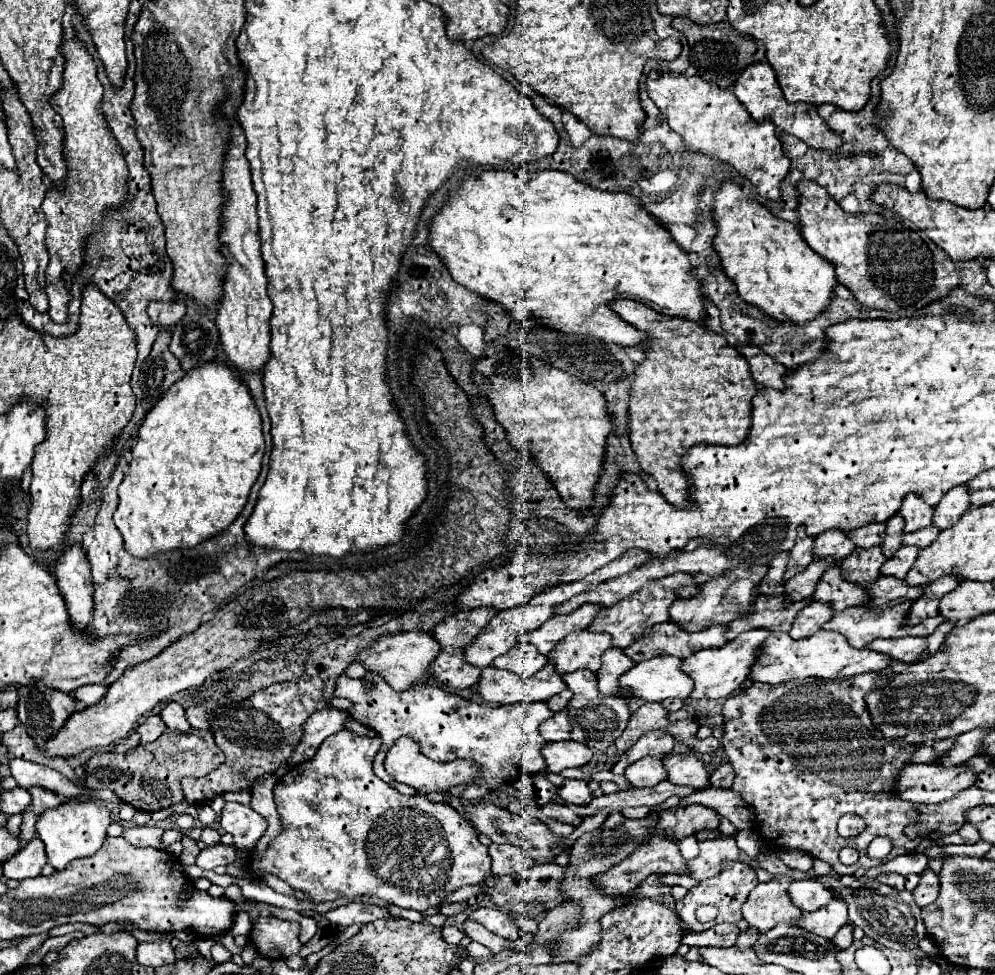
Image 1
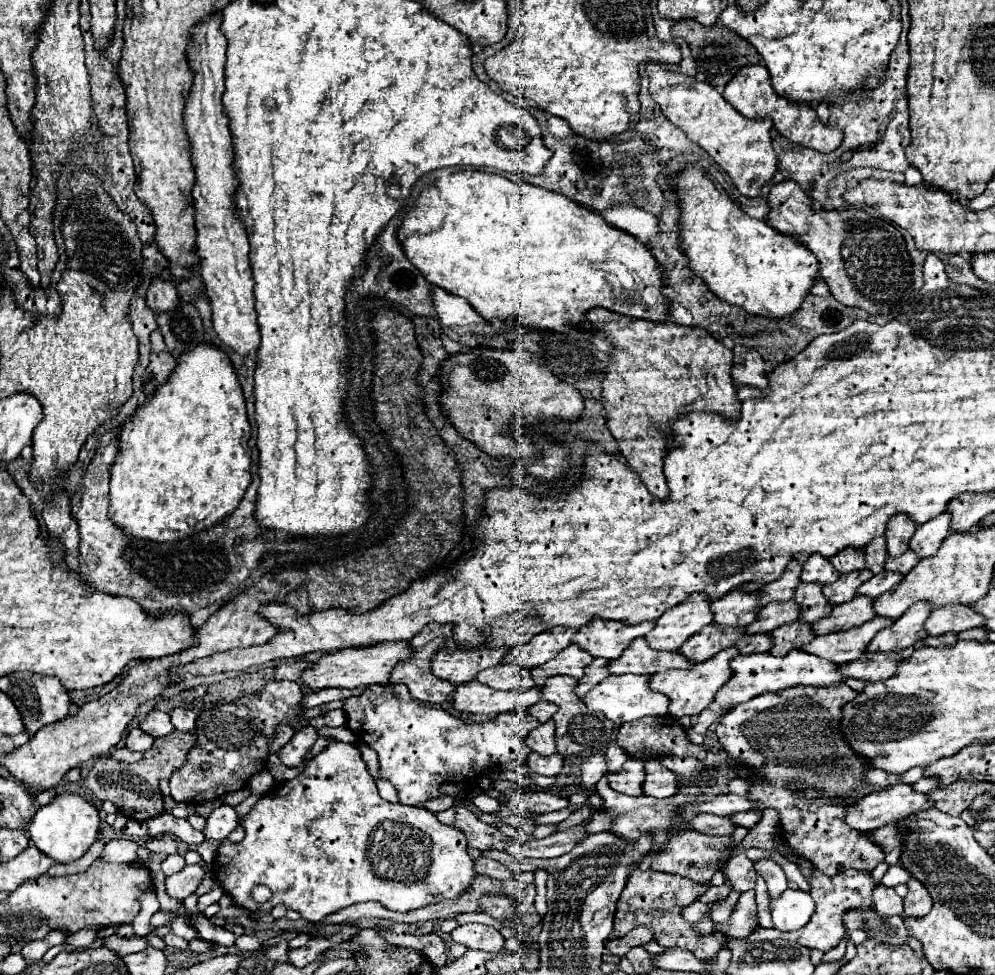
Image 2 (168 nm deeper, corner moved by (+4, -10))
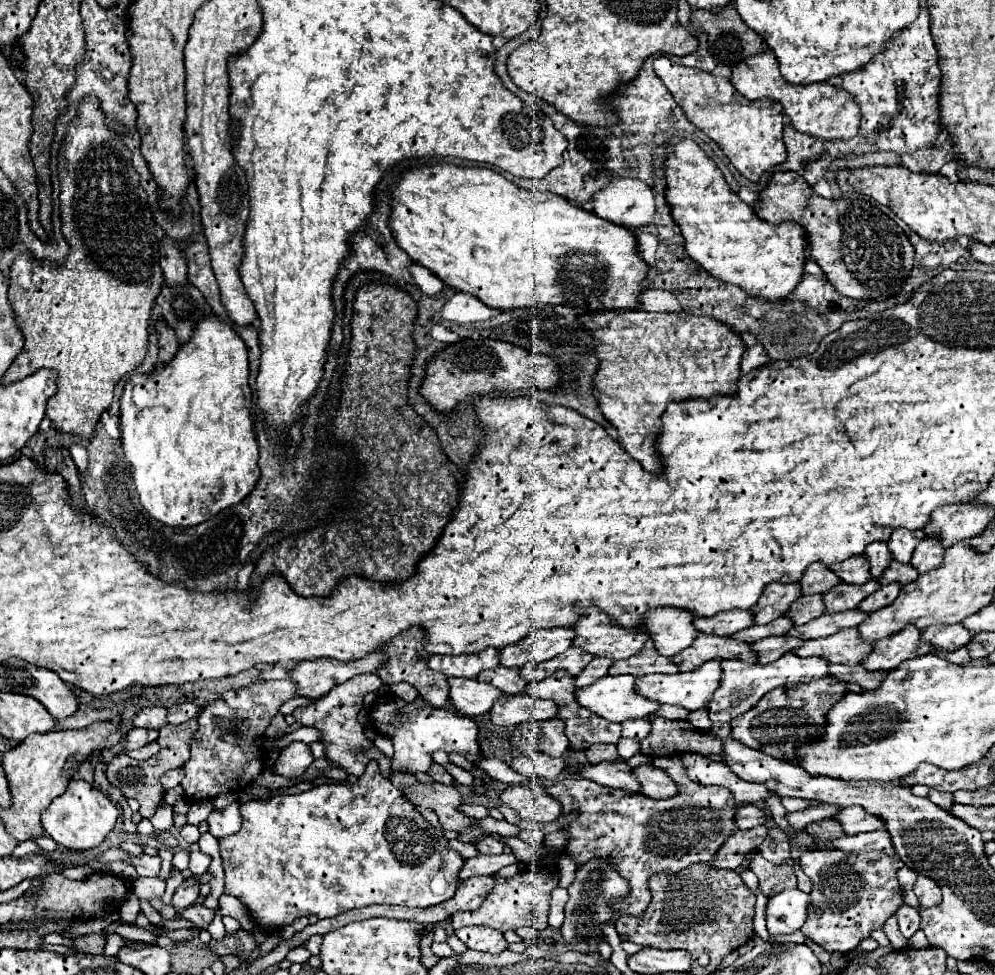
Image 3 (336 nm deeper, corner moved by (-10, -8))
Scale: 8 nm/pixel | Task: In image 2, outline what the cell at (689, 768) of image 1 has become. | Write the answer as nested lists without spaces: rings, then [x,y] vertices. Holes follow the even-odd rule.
[[[648,760],[644,764],[644,794],[646,796],[654,796],[654,798],[670,798],[678,792],[678,778],[676,774],[672,774],[670,770],[666,770],[660,762],[656,760]]]

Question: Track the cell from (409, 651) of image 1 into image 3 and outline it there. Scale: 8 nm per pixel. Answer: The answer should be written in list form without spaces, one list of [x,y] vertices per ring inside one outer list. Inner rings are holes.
[[[372,652],[354,662],[342,662],[334,658],[316,658],[298,662],[292,668],[292,680],[298,682],[298,696],[322,698],[336,684],[342,684],[354,676],[376,672],[386,662],[386,654]]]

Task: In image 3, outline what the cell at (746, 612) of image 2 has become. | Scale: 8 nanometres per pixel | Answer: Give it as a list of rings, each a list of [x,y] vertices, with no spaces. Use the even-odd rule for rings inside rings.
[[[730,610],[710,618],[694,618],[694,626],[700,632],[714,632],[718,636],[736,634],[744,628],[750,628],[752,624],[754,624],[754,616],[750,610]]]

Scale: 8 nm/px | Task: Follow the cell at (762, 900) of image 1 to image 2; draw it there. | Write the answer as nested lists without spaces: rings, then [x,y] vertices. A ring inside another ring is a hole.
[[[760,858],[754,862],[754,868],[756,872],[766,880],[768,884],[768,892],[770,892],[770,898],[778,898],[786,888],[788,888],[788,882],[786,882],[786,874],[784,870],[772,860],[772,858]]]

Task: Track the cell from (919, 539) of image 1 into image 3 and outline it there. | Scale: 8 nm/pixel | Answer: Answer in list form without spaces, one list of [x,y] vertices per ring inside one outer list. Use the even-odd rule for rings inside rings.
[[[894,560],[890,564],[890,568],[886,568],[886,572],[878,578],[880,584],[890,584],[890,582],[900,582],[900,584],[908,584],[914,582],[918,578],[918,570],[912,564],[902,564],[898,560]]]

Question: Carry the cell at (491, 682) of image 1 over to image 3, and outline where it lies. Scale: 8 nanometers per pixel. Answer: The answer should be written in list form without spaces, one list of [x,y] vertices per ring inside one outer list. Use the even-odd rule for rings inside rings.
[[[448,678],[450,684],[450,700],[456,706],[458,712],[466,714],[466,716],[478,716],[484,712],[490,712],[490,708],[494,706],[494,702],[498,700],[498,696],[506,696],[502,694],[498,688],[486,684],[486,682],[478,682],[478,680],[468,680],[468,678]]]

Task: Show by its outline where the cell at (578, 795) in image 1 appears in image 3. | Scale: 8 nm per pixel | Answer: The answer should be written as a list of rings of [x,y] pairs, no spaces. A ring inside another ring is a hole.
[[[510,786],[500,794],[500,798],[524,820],[530,820],[534,824],[552,822],[562,814],[562,804],[544,792],[544,788],[532,790],[530,786]]]

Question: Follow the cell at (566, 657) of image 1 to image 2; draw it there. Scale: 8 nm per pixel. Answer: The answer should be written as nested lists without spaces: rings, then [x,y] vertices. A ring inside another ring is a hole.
[[[570,644],[560,654],[556,654],[556,658],[548,660],[544,666],[538,666],[538,676],[534,678],[534,682],[536,682],[536,686],[544,686],[546,678],[558,676],[558,674],[566,674],[566,676],[572,676],[572,678],[582,678],[584,668],[590,662],[592,662],[592,656],[586,650],[580,650],[580,646]]]

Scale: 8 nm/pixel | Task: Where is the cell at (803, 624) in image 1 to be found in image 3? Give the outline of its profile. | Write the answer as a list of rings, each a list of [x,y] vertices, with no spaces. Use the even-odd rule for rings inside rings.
[[[770,636],[770,638],[758,640],[754,644],[754,650],[758,652],[758,662],[766,664],[766,662],[778,660],[786,652],[800,648],[804,642],[806,640],[800,640],[800,638],[794,638],[794,636]]]

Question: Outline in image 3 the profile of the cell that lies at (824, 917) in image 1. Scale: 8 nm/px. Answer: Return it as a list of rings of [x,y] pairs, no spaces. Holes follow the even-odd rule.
[[[798,850],[798,852],[800,852],[798,862],[802,864],[802,870],[808,876],[812,876],[810,896],[814,896],[814,912],[810,912],[810,920],[806,920],[801,931],[806,938],[812,938],[812,942],[822,944],[824,950],[830,952],[854,950],[862,938],[870,936],[872,930],[882,928],[884,922],[902,904],[902,890],[898,886],[896,872],[904,864],[902,860],[898,860],[898,856],[890,856],[884,852],[860,852],[860,854],[822,852],[822,850],[812,852]]]

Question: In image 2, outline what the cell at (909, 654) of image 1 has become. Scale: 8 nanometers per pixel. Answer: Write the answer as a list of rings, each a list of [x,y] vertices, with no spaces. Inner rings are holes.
[[[904,650],[902,654],[872,654],[870,660],[862,658],[850,664],[840,666],[840,674],[846,678],[856,678],[856,680],[866,680],[866,682],[878,682],[878,680],[888,680],[892,674],[896,674],[898,664],[910,654],[912,650]]]

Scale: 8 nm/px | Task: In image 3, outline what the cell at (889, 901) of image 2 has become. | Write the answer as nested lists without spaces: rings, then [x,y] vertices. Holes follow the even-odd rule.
[[[902,904],[896,910],[896,918],[898,918],[898,928],[900,928],[900,932],[906,938],[910,938],[920,926],[920,912],[918,912],[918,908],[912,908],[908,904]]]

